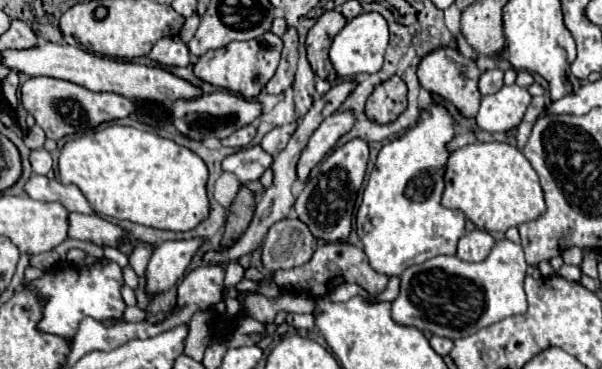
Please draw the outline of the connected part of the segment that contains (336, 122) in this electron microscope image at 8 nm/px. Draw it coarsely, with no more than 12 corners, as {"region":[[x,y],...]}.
{"region":[[350,111],[320,123],[302,149],[296,175],[306,183],[318,165],[352,129]]}

